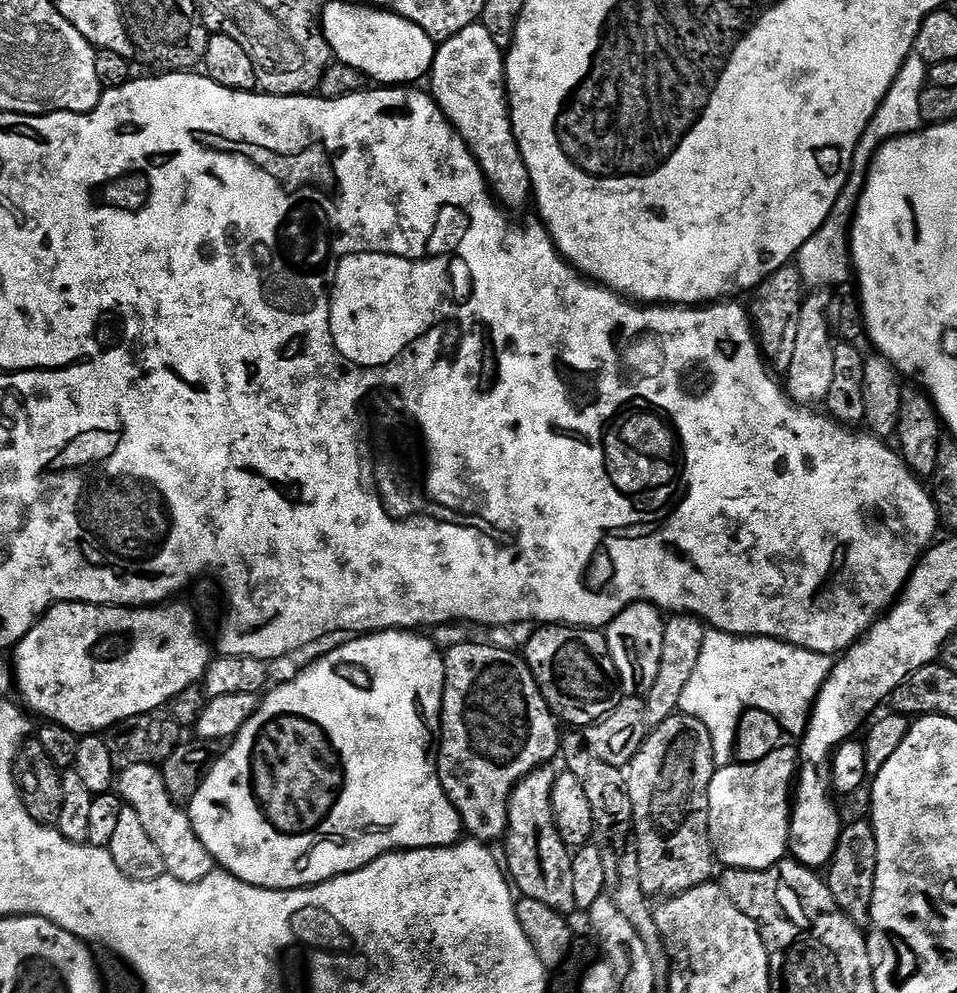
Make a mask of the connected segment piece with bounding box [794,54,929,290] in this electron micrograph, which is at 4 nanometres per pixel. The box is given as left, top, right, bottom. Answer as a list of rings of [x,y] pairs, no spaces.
[[[910,55],[898,70],[898,78],[894,78],[894,86],[882,98],[874,118],[866,126],[858,146],[854,150],[852,169],[848,172],[848,181],[838,198],[834,202],[834,210],[830,210],[830,218],[822,222],[822,226],[798,250],[794,261],[794,267],[800,271],[800,277],[804,279],[804,287],[808,290],[832,290],[837,286],[844,286],[853,279],[852,253],[850,251],[850,233],[852,230],[852,217],[856,211],[856,203],[860,200],[860,192],[864,188],[864,179],[868,176],[868,167],[872,165],[872,159],[876,152],[887,140],[893,140],[896,136],[906,136],[910,132],[919,132],[922,127],[920,118],[920,99],[928,84],[929,65],[918,55]]]

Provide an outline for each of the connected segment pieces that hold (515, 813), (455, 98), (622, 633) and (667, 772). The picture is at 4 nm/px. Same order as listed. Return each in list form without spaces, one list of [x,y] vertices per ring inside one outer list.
[[[552,766],[535,768],[512,791],[512,797],[508,803],[508,830],[506,833],[506,845],[508,844],[508,864],[506,860],[506,872],[514,885],[515,891],[521,897],[542,902],[561,914],[575,913],[577,911],[574,902],[574,870],[572,869],[573,853],[562,842],[562,834],[556,825],[554,810],[552,809],[552,795],[558,775],[557,769]]]
[[[482,23],[458,30],[454,38],[437,47],[432,63],[430,95],[456,133],[472,151],[472,157],[484,171],[492,195],[505,209],[520,208],[532,196],[530,174],[520,153],[512,129],[512,113],[508,111],[508,89],[504,79],[505,53],[490,38]]]
[[[631,604],[622,614],[615,616],[606,625],[606,635],[610,646],[610,658],[614,662],[616,678],[621,689],[629,697],[643,698],[648,695],[650,686],[658,678],[658,662],[662,662],[662,638],[664,637],[665,617],[661,609],[653,604]]]
[[[677,714],[655,725],[644,738],[644,745],[634,754],[626,769],[630,802],[633,806],[631,827],[635,829],[642,890],[649,897],[681,896],[691,888],[713,879],[714,853],[708,837],[708,791],[716,773],[710,730],[698,718]]]

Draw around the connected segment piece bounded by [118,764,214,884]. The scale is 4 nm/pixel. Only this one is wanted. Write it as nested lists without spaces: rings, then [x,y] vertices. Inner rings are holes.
[[[143,764],[123,769],[118,776],[118,795],[127,807],[138,814],[142,826],[146,826],[146,834],[150,834],[154,846],[158,846],[162,854],[167,875],[178,882],[197,884],[214,871],[210,850],[202,846],[187,811],[172,801],[166,790],[163,771],[157,765]]]

